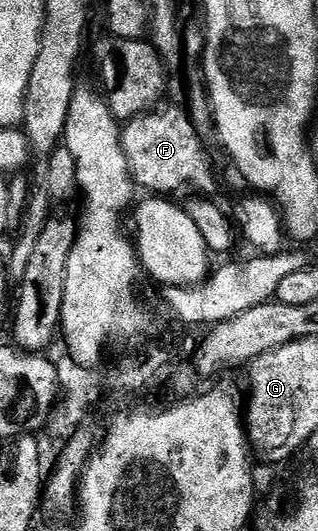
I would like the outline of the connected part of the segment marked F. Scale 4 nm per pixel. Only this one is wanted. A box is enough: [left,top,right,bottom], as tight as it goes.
[121,106,217,197]

